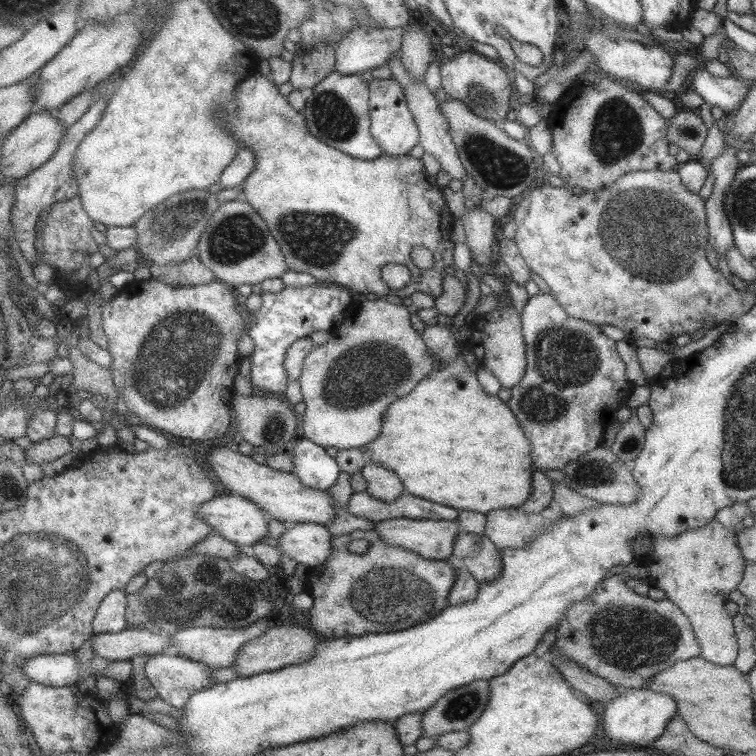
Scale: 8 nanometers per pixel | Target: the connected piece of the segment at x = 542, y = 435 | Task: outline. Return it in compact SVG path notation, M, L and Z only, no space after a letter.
M539 292L538 294L529 296L520 312L520 323L521 333L524 339L523 342L526 348L525 372L523 372L521 380L510 388L511 394L506 403L511 409L511 412L515 415L517 423L519 423L519 427L521 427L521 432L525 435L525 439L529 441L529 457L531 457L531 462L535 464L538 469L542 469L543 472L545 470L561 470L569 461L577 460L577 456L586 454L587 451L599 447L604 427L615 420L614 413L616 409L624 405L626 397L631 393L634 387L631 387L631 384L625 381L625 363L615 350L615 341L609 340L607 336L603 336L600 332L600 325L591 324L567 315L563 308L561 308L561 305L554 299L553 295Z

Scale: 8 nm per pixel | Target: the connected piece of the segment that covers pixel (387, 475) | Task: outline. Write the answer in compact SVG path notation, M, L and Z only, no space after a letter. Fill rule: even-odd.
M367 462L360 470L360 474L366 483L365 491L373 498L391 502L405 493L401 479L391 469Z

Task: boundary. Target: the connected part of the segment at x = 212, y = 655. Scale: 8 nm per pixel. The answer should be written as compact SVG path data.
M254 621L253 624L239 626L237 628L189 626L169 635L171 646L166 649L166 653L187 657L194 660L194 662L205 664L211 669L231 667L234 664L233 656L235 656L239 644L245 644L245 642L249 642L252 638L261 636L268 627L265 622L257 621Z

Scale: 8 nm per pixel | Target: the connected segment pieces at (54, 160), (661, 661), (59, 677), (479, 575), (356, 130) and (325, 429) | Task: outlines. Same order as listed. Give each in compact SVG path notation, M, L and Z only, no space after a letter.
M109 93L100 97L95 103L91 103L88 110L80 119L71 127L65 129L61 140L59 140L59 144L57 144L57 150L49 156L49 160L45 160L41 166L28 172L15 182L15 200L13 200L13 206L11 206L10 223L21 254L28 264L35 262L37 258L34 226L39 218L39 212L47 209L53 203L73 199L78 192L78 185L76 180L73 179L73 171L71 171L73 154L75 154L75 148L79 146L79 142L83 140L85 134L96 126L96 123L102 116L105 102L107 102L107 96L109 96Z
M618 574L605 577L588 596L568 605L545 658L559 654L626 690L645 687L651 676L679 660L699 657L699 652L691 623L679 607L668 599L651 600L633 593Z
M73 652L39 655L17 662L33 683L54 687L69 686L76 684L81 676L81 668Z
M458 534L453 544L451 562L464 567L475 580L495 580L502 570L502 556L483 534Z
M331 72L313 87L312 91L313 94L300 111L311 136L356 159L373 160L381 155L381 147L373 141L368 132L370 117L367 82L360 78L359 73L341 75Z
M377 298L374 300L364 299L363 301L354 302L347 311L345 318L337 325L334 326L329 332L332 335L329 341L325 341L321 345L314 346L303 359L301 366L301 372L299 377L300 391L302 396L302 402L305 403L305 409L302 419L301 430L303 430L302 437L314 442L315 444L322 446L332 446L337 450L347 450L350 448L362 448L364 444L373 440L379 432L381 432L381 416L385 414L385 408L388 408L389 404L397 398L405 396L422 378L429 376L429 374L435 370L437 362L421 339L419 333L417 333L411 327L411 321L409 321L410 308L402 304L391 304L391 302L385 301L385 298Z

